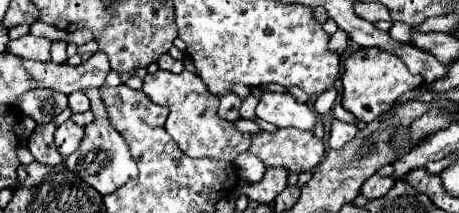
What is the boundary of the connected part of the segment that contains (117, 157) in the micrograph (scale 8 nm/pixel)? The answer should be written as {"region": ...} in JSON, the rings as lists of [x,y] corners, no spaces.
{"region":[[[83,89],[83,93],[91,101],[91,111],[95,113],[95,121],[85,127],[85,135],[81,139],[81,145],[77,147],[77,151],[73,151],[65,159],[65,167],[69,171],[77,173],[85,183],[89,183],[101,195],[109,195],[115,189],[119,189],[121,185],[125,185],[129,179],[137,177],[137,173],[139,173],[137,171],[137,163],[131,157],[129,145],[123,139],[123,135],[111,127],[111,123],[107,119],[107,113],[103,111],[103,101],[101,101],[99,91],[97,89]]]}

